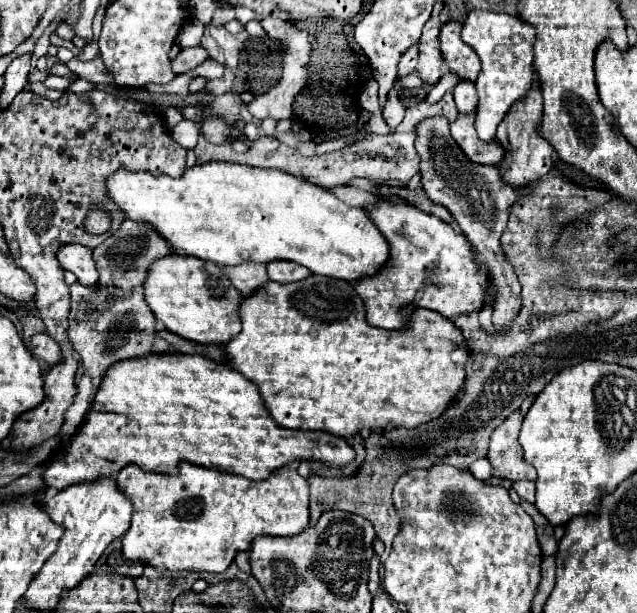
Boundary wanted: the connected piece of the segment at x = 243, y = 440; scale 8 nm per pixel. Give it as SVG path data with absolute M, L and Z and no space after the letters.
M151 354L145 358L117 362L107 370L87 420L69 440L69 446L65 446L65 450L57 450L45 464L43 478L49 488L65 490L75 482L115 478L127 464L135 464L145 472L177 474L179 464L189 462L261 482L267 480L271 472L293 460L309 460L331 468L343 468L355 460L355 450L343 442L343 438L335 438L325 432L303 432L277 426L265 408L259 388L227 364L217 364L205 356Z

